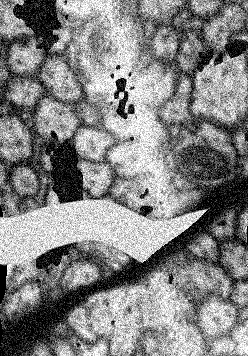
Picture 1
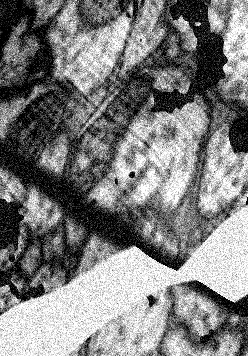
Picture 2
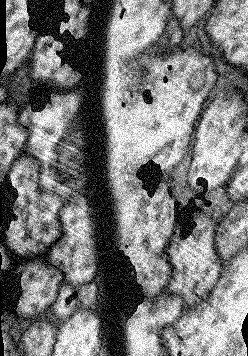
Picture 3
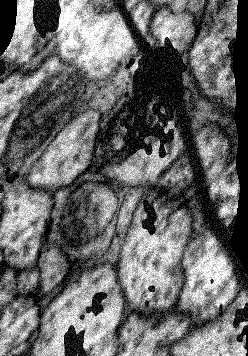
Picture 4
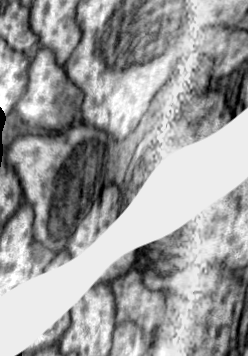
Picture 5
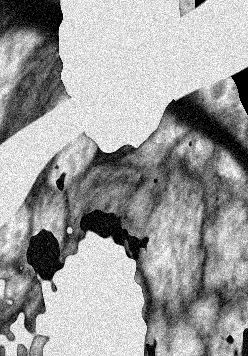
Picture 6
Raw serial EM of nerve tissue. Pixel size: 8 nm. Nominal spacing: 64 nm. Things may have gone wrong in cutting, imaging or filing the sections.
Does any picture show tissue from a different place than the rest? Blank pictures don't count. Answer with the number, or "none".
1

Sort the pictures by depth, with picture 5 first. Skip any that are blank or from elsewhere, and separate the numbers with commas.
5, 2, 6, 4, 3

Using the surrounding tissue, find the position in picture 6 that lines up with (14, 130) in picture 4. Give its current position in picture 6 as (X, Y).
(13, 91)

